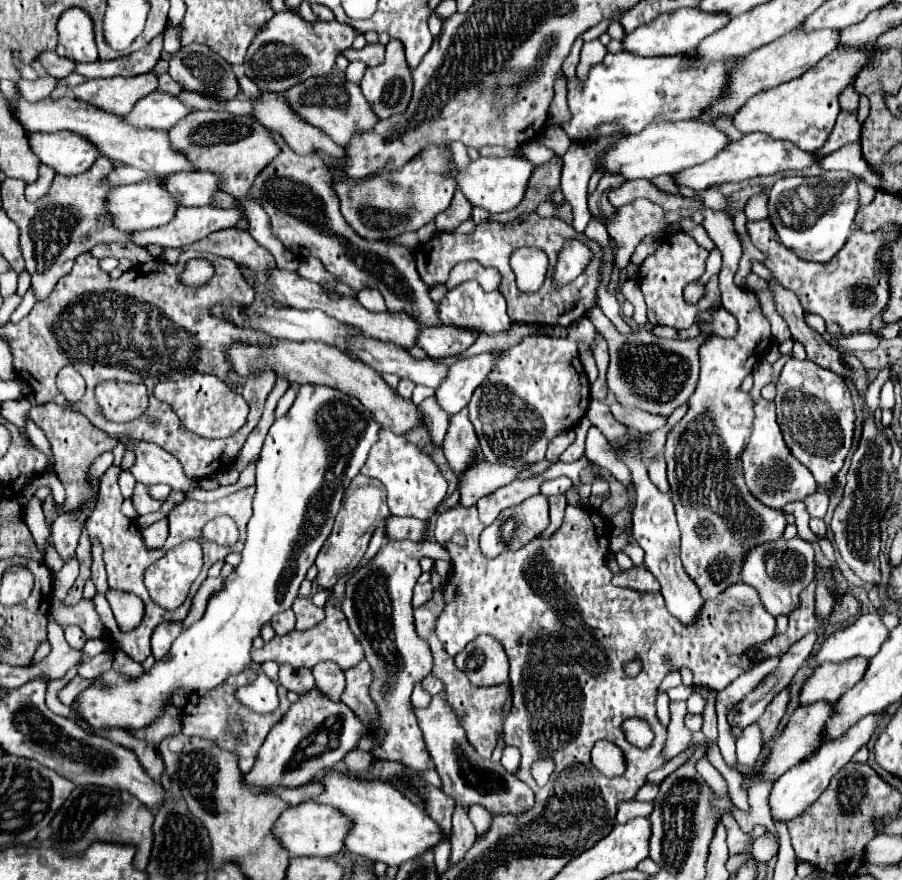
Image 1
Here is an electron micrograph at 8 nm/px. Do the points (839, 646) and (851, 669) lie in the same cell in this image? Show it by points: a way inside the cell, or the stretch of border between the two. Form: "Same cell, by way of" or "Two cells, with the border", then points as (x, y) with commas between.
Two cells, with the border (815, 669), (817, 667), (820, 667), (822, 664), (825, 664), (826, 662), (845, 662), (846, 660), (850, 660), (850, 658), (857, 657), (869, 659)

